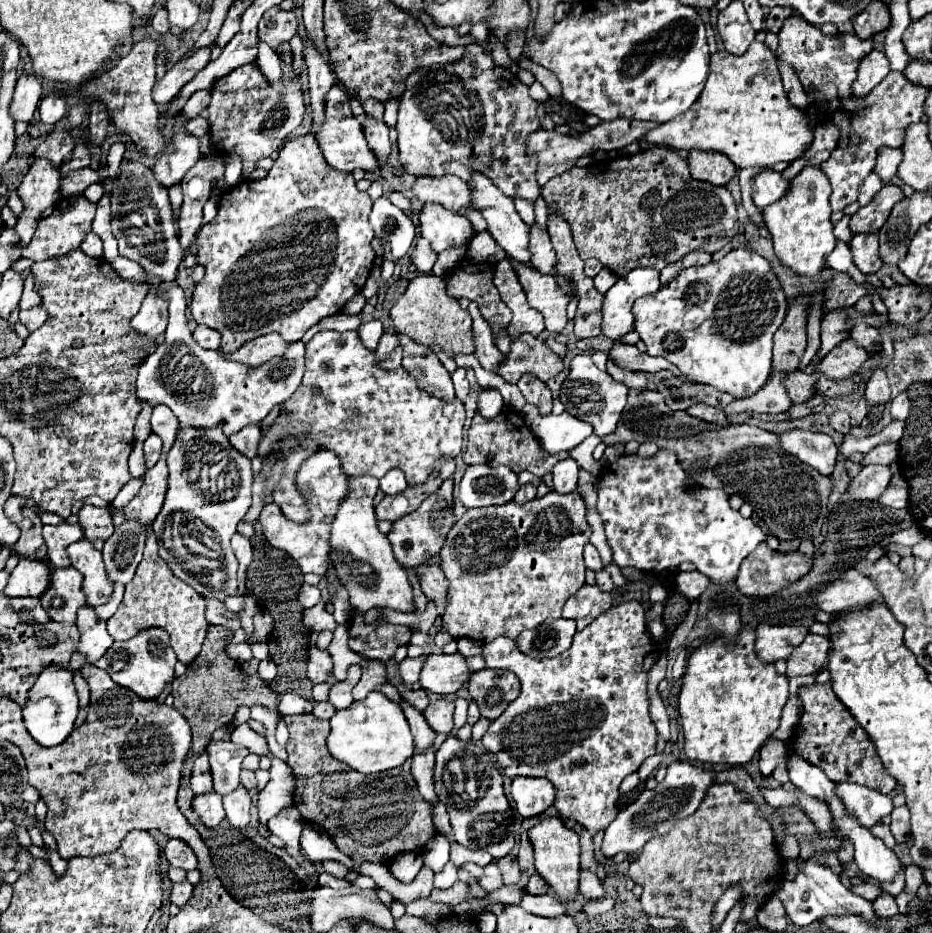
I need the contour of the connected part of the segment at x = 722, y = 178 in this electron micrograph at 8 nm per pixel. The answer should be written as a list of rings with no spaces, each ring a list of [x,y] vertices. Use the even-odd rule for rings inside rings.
[[[690,151],[688,167],[694,179],[708,181],[712,185],[728,185],[736,175],[736,165],[728,161],[726,155],[716,151]]]

